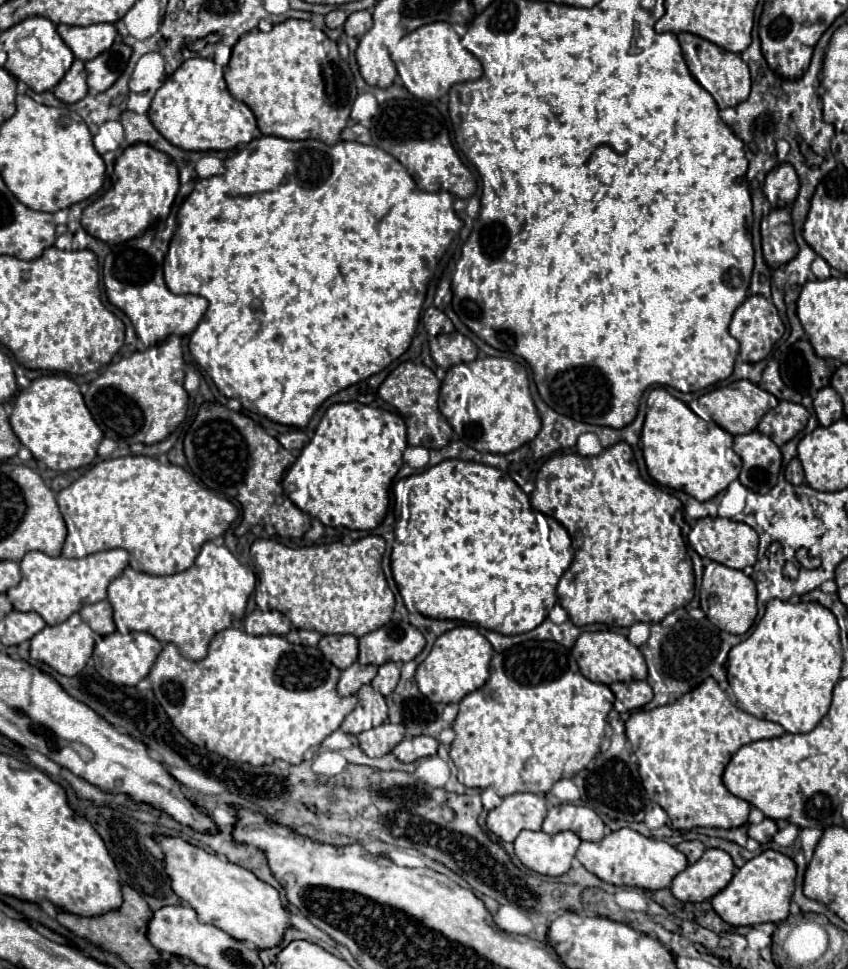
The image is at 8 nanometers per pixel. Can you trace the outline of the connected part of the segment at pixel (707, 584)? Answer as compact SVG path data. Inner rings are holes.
M709 563L703 571L703 583L701 583L701 609L705 611L707 619L727 631L727 633L735 633L735 635L743 635L749 631L749 627L755 623L757 617L757 591L755 591L755 583L751 577L747 577L743 571L737 569L729 569L721 563Z

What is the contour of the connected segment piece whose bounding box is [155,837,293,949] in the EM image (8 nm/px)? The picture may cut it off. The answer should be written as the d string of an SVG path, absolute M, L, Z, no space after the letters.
M157 837L165 859L165 871L171 877L173 891L187 901L199 915L199 921L215 925L235 939L249 941L259 949L281 945L285 931L291 927L293 913L279 899L279 891L257 879L251 871L211 855L177 837Z

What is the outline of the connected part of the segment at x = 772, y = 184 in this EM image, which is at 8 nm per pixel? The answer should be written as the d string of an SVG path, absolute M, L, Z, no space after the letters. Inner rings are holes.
M779 163L771 173L767 173L763 193L769 199L771 207L789 207L799 191L799 177L793 165Z

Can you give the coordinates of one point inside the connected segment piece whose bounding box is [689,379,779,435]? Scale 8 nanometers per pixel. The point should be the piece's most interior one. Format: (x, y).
(737, 408)

